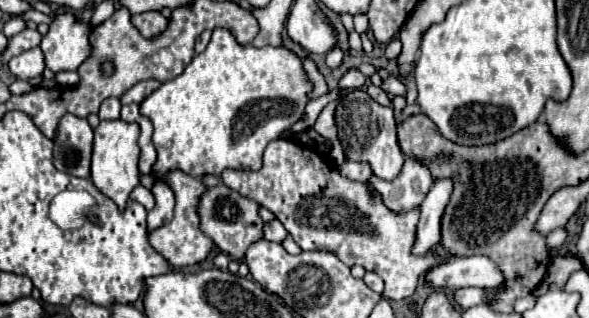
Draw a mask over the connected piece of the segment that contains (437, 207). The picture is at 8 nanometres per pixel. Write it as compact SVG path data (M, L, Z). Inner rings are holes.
M437 179L431 185L431 191L427 193L425 201L421 203L421 219L415 243L417 255L429 251L431 247L435 247L435 243L441 241L441 219L451 199L451 193L453 193L453 179Z

